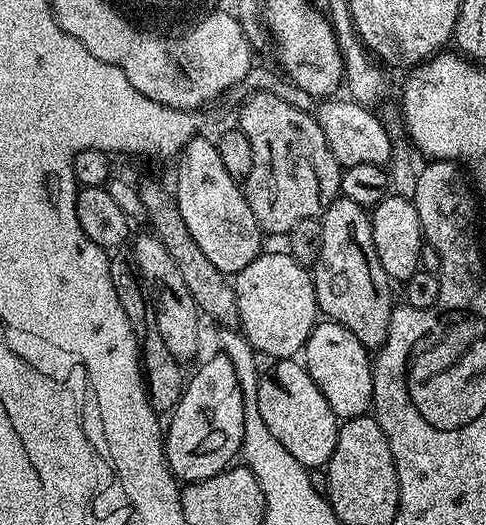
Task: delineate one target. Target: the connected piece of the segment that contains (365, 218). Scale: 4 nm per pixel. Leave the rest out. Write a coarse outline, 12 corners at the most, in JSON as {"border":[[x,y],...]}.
{"border":[[338,197],[319,218],[320,314],[367,349],[387,341],[394,284],[370,212]]}

